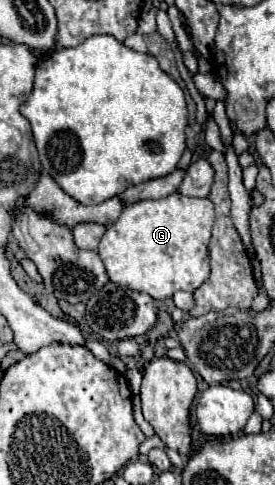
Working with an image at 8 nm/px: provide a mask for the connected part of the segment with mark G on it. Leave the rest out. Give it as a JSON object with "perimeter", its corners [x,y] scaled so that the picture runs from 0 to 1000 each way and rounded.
{"perimeter":[[[625,398],[567,414],[502,414],[458,423],[444,431],[436,452],[385,472],[378,489],[364,493],[356,522],[407,584],[538,604],[575,621],[604,621],[625,616],[640,600],[713,600],[756,575],[764,567],[756,501],[771,464],[778,464],[778,423],[764,423],[764,410],[669,406],[655,398]]]}

